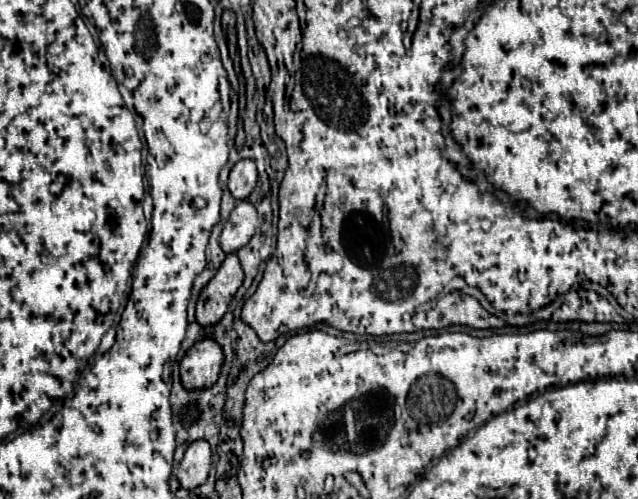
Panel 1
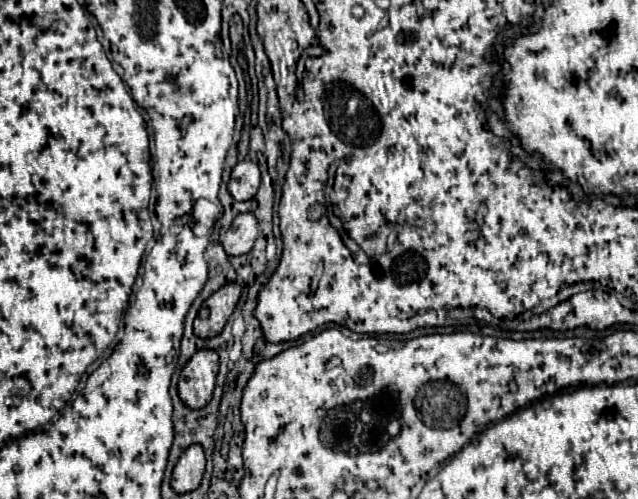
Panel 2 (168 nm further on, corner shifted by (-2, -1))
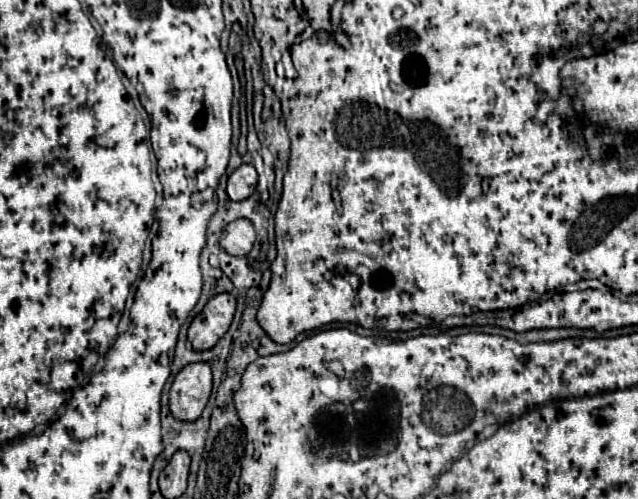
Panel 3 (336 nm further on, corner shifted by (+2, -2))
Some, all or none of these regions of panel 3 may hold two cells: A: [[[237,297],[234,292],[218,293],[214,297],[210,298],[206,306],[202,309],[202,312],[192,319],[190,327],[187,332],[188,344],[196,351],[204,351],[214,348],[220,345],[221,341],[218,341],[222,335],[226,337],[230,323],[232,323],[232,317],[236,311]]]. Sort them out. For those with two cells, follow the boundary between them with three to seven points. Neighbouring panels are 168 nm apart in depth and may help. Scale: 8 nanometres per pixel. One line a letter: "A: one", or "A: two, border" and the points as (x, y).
A: one

